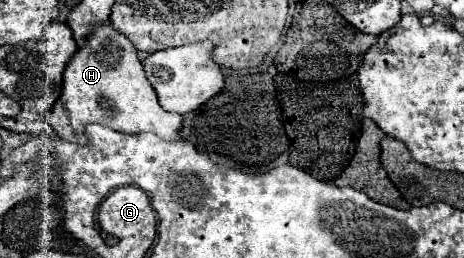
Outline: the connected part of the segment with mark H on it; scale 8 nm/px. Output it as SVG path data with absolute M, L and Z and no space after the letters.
M112 24L98 26L68 62L62 94L52 104L48 120L62 140L76 144L86 142L84 128L92 122L124 134L154 132L162 140L180 140L184 122L180 114L170 114L158 104L158 96L144 74L136 48Z

